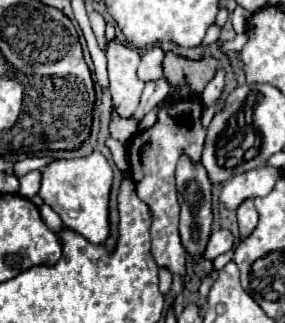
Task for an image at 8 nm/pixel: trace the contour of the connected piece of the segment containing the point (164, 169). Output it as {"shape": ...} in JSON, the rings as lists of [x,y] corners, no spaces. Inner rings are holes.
{"shape":[[[181,84],[171,90],[179,98],[165,98],[157,110],[157,122],[147,128],[139,130],[127,144],[127,162],[129,174],[135,182],[137,196],[151,208],[153,224],[151,224],[151,254],[159,268],[167,268],[171,274],[185,276],[185,250],[179,242],[179,204],[177,204],[177,188],[175,188],[175,168],[181,156],[187,156],[191,162],[201,162],[203,142],[207,128],[201,124],[203,116],[203,102],[199,96],[191,94],[189,84]]]}

